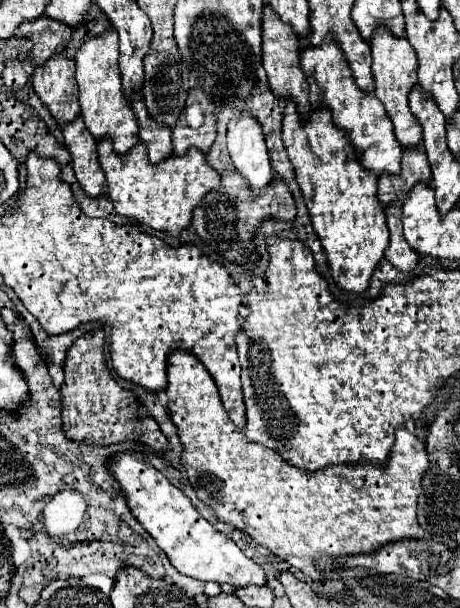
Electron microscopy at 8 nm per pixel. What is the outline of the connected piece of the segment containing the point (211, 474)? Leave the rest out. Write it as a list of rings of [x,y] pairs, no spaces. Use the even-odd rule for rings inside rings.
[[[173,351],[167,363],[169,385],[165,389],[169,397],[169,415],[179,431],[183,443],[183,465],[187,469],[189,481],[197,497],[213,507],[219,521],[225,521],[247,535],[251,535],[259,545],[267,547],[289,565],[303,571],[311,581],[325,583],[325,571],[319,569],[319,557],[327,557],[335,563],[341,557],[351,555],[371,555],[381,547],[387,547],[401,539],[427,539],[429,533],[417,523],[417,497],[423,491],[421,479],[429,469],[429,459],[425,445],[411,435],[405,427],[397,429],[397,441],[389,453],[389,467],[327,467],[325,471],[305,473],[297,467],[287,465],[281,455],[269,451],[267,447],[257,447],[247,441],[243,431],[231,423],[227,411],[221,405],[215,381],[209,377],[207,369],[187,351]],[[209,481],[217,481],[215,491],[209,497]]]

